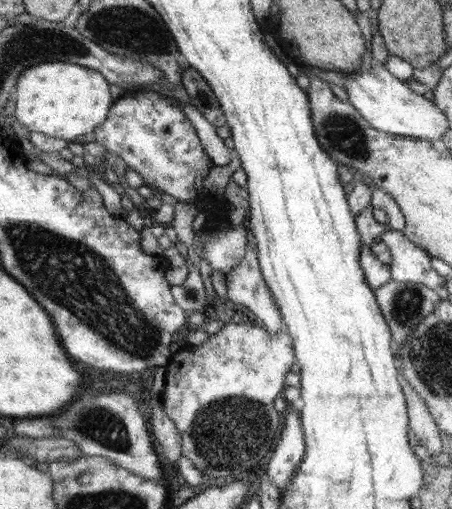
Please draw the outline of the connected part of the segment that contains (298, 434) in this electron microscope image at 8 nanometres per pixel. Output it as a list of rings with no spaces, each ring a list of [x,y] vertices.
[[[291,405],[284,412],[284,434],[267,465],[267,475],[279,489],[279,493],[289,485],[289,480],[305,457],[304,431],[297,412]]]

